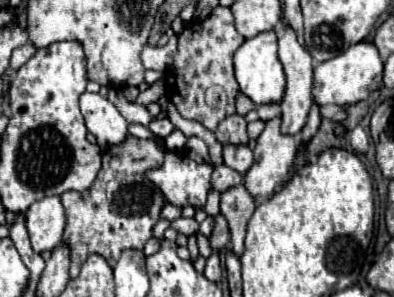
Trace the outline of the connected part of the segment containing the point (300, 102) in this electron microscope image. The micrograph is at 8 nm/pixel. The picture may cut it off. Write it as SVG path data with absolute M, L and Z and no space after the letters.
M285 26L285 32L279 38L279 60L281 60L285 76L287 76L287 90L285 90L285 98L281 102L281 112L283 112L281 132L289 134L289 136L295 136L305 126L307 116L309 116L309 108L311 108L311 102L313 102L313 94L311 94L311 88L313 88L313 58L297 42L295 32L289 26Z

